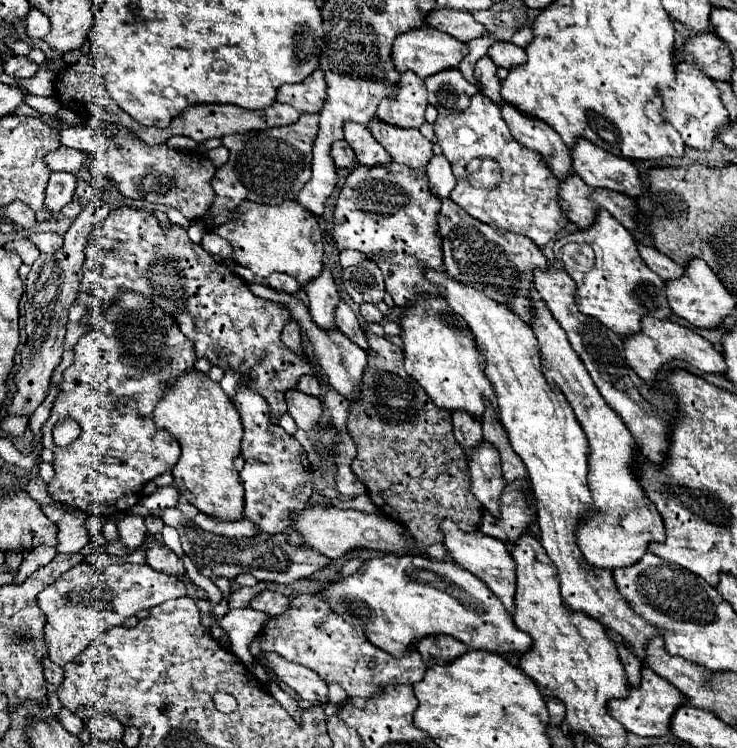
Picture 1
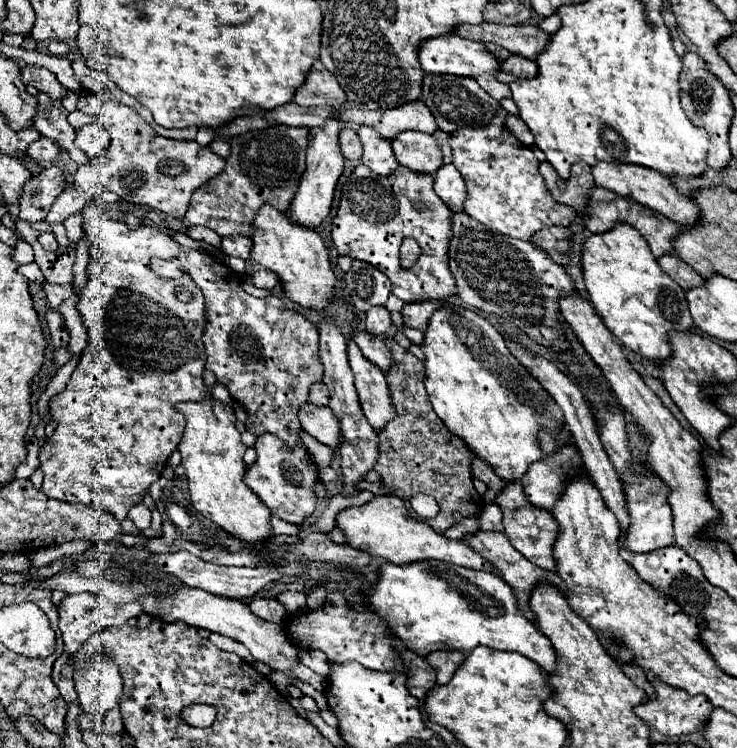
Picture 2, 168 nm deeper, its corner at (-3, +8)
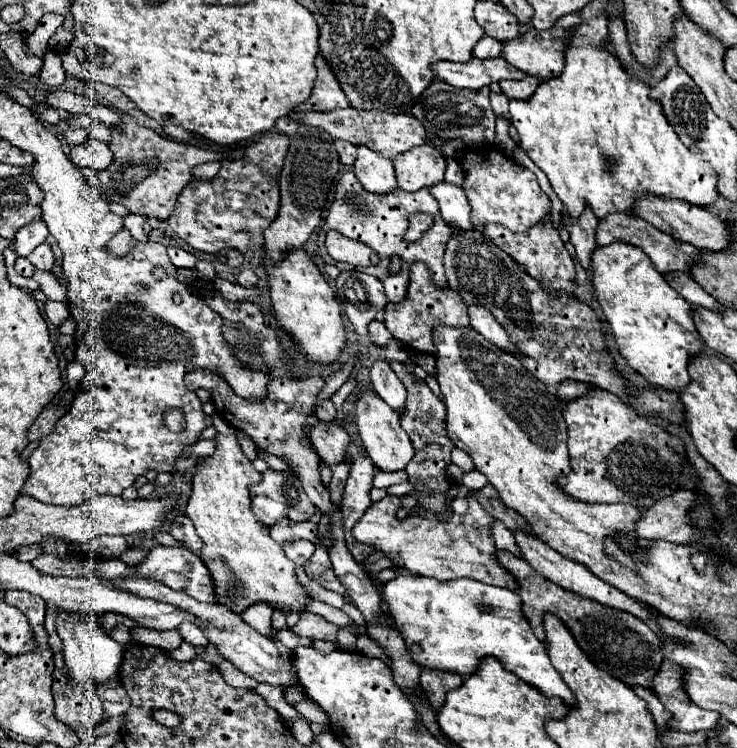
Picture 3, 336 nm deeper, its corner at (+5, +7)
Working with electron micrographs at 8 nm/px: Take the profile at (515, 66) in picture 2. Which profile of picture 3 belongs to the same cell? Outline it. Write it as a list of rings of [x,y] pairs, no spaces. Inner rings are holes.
[[[525,75],[525,79],[519,79],[519,81],[513,81],[513,79],[503,79],[499,81],[501,85],[501,91],[511,97],[511,99],[527,99],[533,95],[535,87],[539,85],[539,79],[537,77],[531,77],[531,75]]]

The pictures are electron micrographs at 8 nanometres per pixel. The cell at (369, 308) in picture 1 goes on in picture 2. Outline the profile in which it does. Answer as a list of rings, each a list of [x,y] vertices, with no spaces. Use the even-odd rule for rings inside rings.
[[[375,306],[375,310],[367,312],[367,320],[365,320],[365,332],[369,332],[371,336],[381,336],[389,330],[391,326],[391,314],[387,308],[383,306]]]

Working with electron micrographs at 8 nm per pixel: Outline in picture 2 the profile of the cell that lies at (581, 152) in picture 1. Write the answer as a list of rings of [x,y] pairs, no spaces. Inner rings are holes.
[[[599,162],[599,166],[595,166],[595,170],[593,170],[593,176],[595,176],[597,186],[607,188],[619,196],[627,196],[627,198],[667,216],[669,220],[673,220],[681,226],[693,226],[699,218],[699,208],[693,202],[693,198],[689,194],[683,194],[671,182],[671,178],[665,180],[663,174],[655,174],[655,170],[647,170],[643,166],[615,166],[613,162]]]

